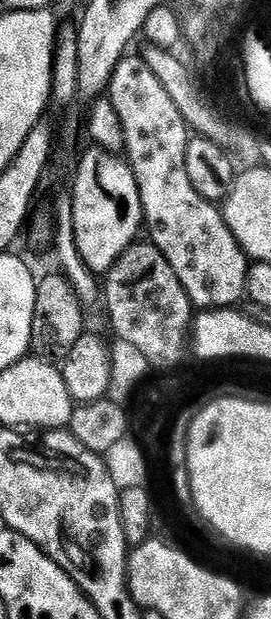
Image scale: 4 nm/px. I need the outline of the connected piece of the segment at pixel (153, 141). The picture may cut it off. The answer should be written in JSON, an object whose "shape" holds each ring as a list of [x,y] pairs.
{"shape":[[[131,54],[115,65],[107,99],[110,104],[121,105],[125,95],[137,95],[141,102],[141,151],[129,141],[124,154],[137,182],[148,238],[167,257],[167,265],[175,269],[175,277],[179,277],[179,285],[189,294],[194,308],[236,308],[245,295],[251,260],[235,241],[218,204],[195,193],[185,160],[191,132],[183,117],[179,117],[179,109],[175,109],[167,89],[159,85],[159,77],[151,73],[144,58],[136,59]]]}

